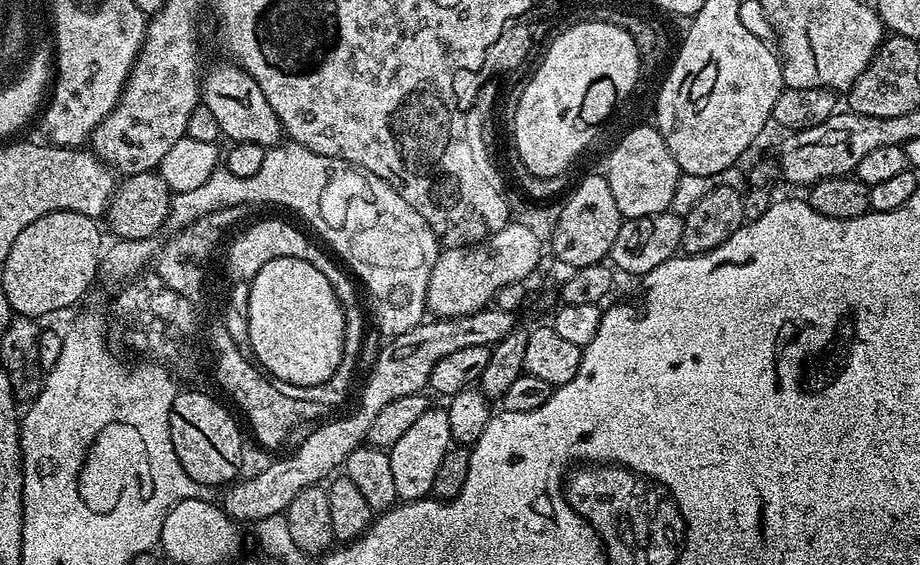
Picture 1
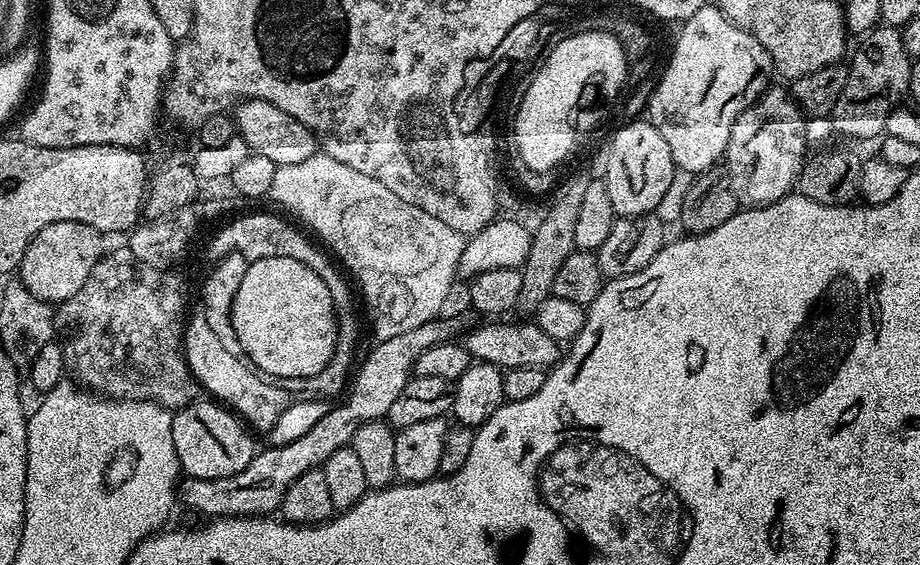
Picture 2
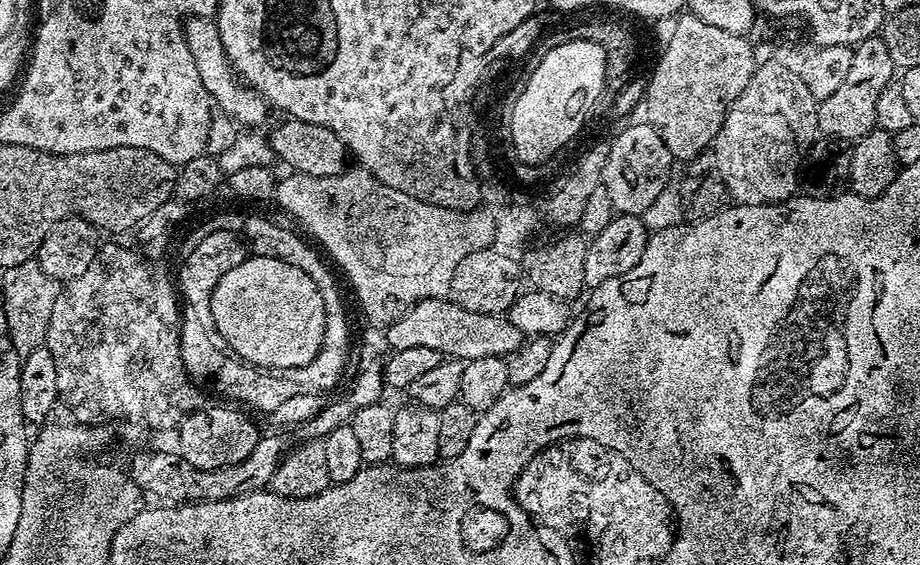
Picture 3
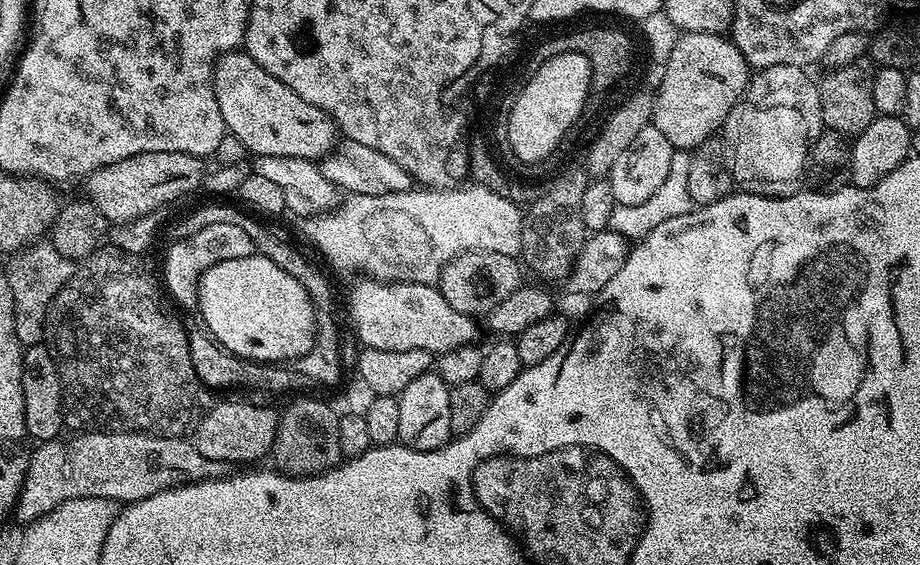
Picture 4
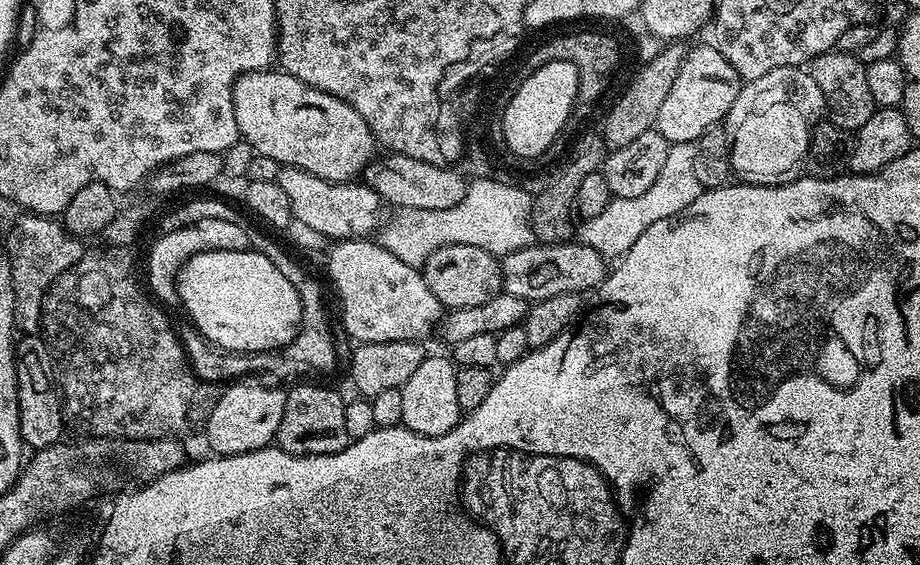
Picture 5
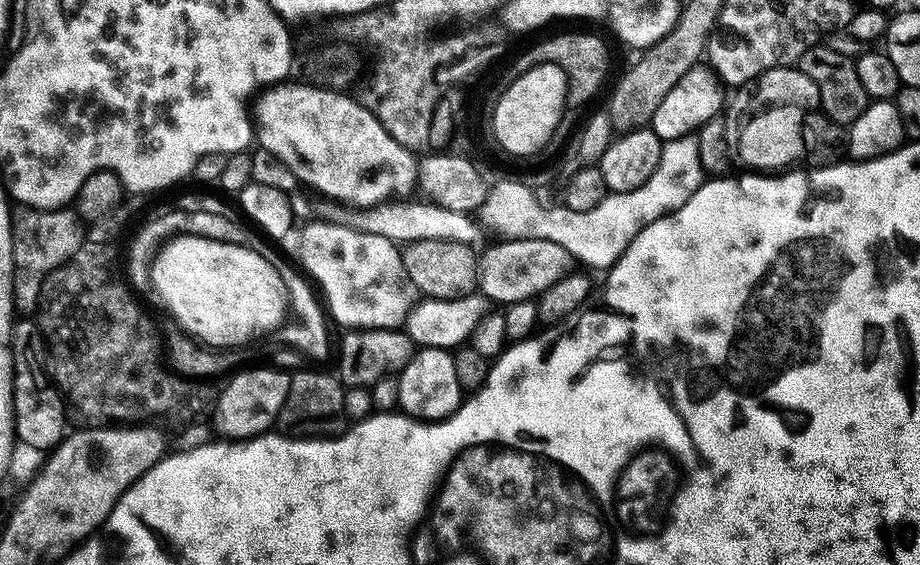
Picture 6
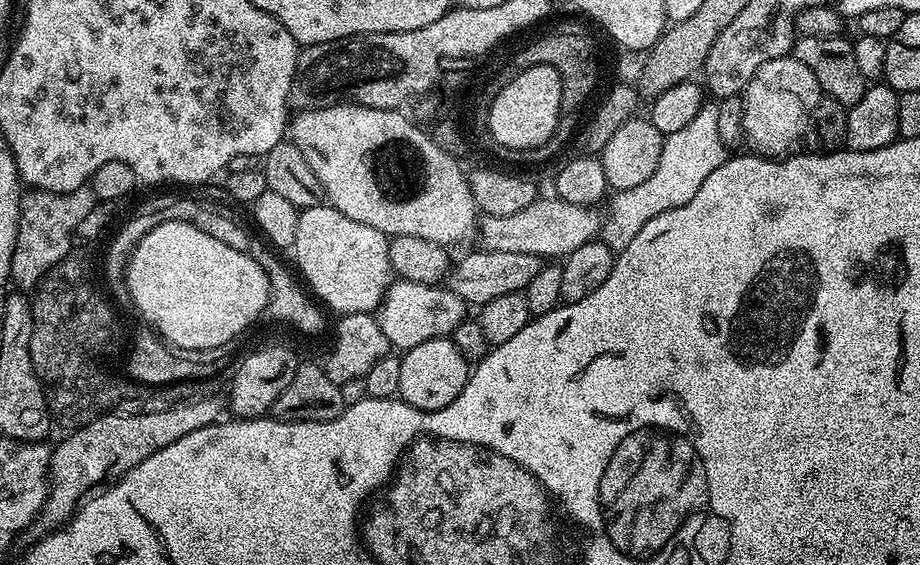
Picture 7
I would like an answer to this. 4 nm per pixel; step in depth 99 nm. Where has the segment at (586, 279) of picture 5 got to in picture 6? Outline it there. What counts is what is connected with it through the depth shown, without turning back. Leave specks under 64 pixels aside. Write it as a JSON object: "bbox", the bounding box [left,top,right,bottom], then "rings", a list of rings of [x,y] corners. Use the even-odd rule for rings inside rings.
{"bbox":[477,239,573,306],"rings":[[[503,239],[502,244],[492,244],[477,259],[477,287],[479,293],[496,306],[507,306],[523,300],[536,300],[558,278],[573,271],[572,256],[558,242],[534,239]]]}

